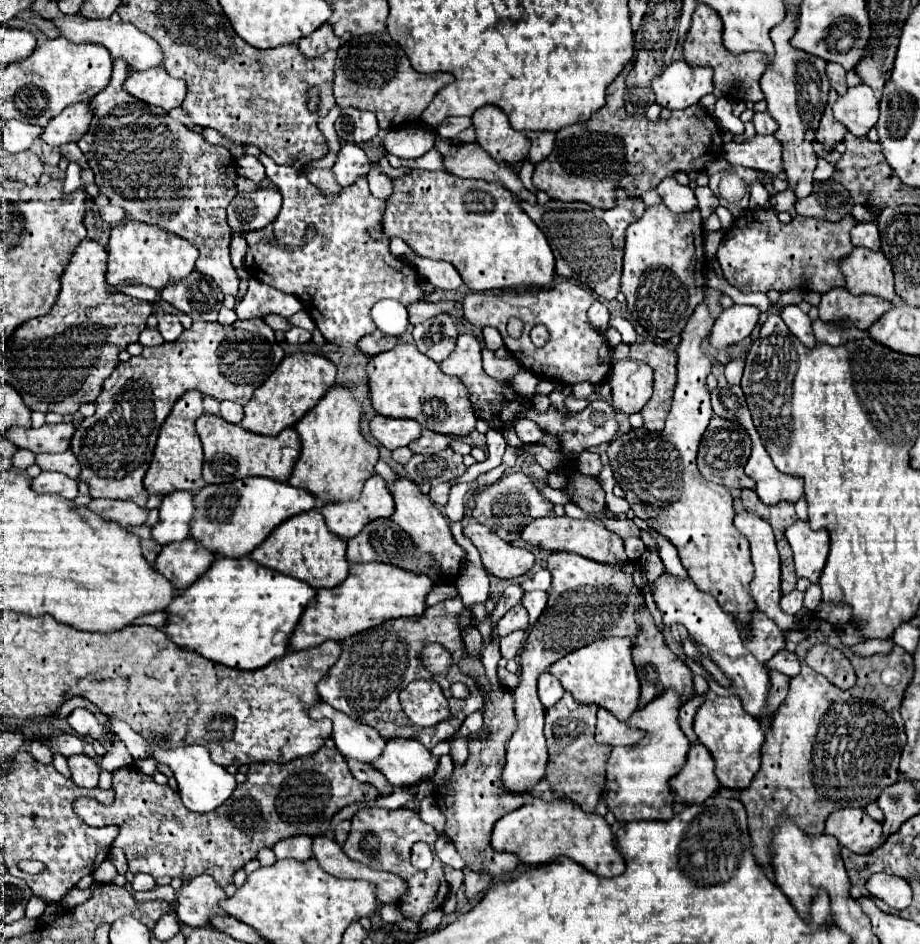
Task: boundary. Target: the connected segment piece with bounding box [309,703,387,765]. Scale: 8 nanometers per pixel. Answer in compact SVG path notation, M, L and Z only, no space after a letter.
M319 703L315 709L309 711L309 715L313 719L327 717L333 721L333 741L345 759L373 765L373 761L379 757L379 753L383 753L387 745L377 729L359 723L337 709L331 709L327 703Z

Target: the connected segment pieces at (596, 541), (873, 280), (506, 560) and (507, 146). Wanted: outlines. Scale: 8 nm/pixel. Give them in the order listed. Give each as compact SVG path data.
M567 515L537 519L537 521L531 521L523 529L521 537L531 545L537 545L549 551L569 551L569 553L577 553L577 555L583 555L587 559L595 559L601 563L625 563L627 561L627 555L623 551L623 539L607 531L601 525L601 521L593 521L593 519L571 519Z
M853 247L851 255L839 261L839 269L845 275L845 287L853 295L877 295L893 305L901 305L901 299L893 289L891 263L881 251Z
M481 523L467 525L463 533L479 549L485 569L489 573L493 573L495 577L501 577L501 579L519 577L519 575L531 571L535 565L535 557L529 549L515 547L515 545L503 541L501 537L491 533L491 529L487 529Z
M487 105L473 113L473 125L477 129L477 143L497 161L515 163L525 161L529 155L531 141L509 125L507 115L495 107Z

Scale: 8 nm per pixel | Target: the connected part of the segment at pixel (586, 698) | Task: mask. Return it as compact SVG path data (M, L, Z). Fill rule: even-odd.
M629 637L599 639L583 649L571 651L567 657L559 659L549 671L561 681L565 691L569 691L579 703L595 703L609 709L621 721L627 721L639 705L639 679L633 665L633 641Z

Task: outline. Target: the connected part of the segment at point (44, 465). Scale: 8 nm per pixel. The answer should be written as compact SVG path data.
M67 449L63 453L39 453L35 463L43 471L59 471L59 473L65 473L67 477L73 477L73 479L77 479L81 473L79 461L71 449Z

